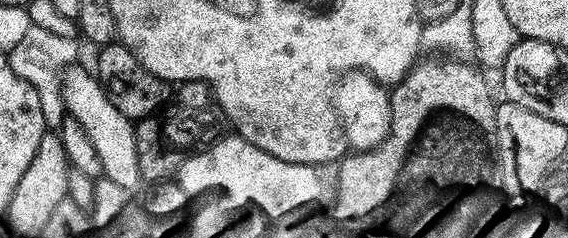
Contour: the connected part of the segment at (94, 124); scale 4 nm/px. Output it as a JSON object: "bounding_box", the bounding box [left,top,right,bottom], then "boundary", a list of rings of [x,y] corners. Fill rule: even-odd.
{"bounding_box":[62,67,140,190],"boundary":[[[75,67],[67,71],[62,82],[62,98],[65,101],[65,111],[73,119],[84,126],[84,134],[92,138],[92,146],[96,146],[96,154],[100,154],[102,176],[112,182],[120,182],[120,186],[134,190],[140,184],[138,163],[136,162],[134,124],[108,98],[108,94],[98,83],[97,75],[85,72]]]}

